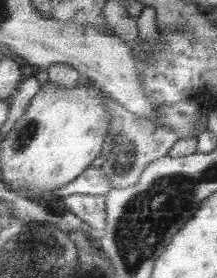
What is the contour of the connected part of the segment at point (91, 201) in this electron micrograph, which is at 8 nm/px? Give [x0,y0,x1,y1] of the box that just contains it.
[63,194,107,230]

